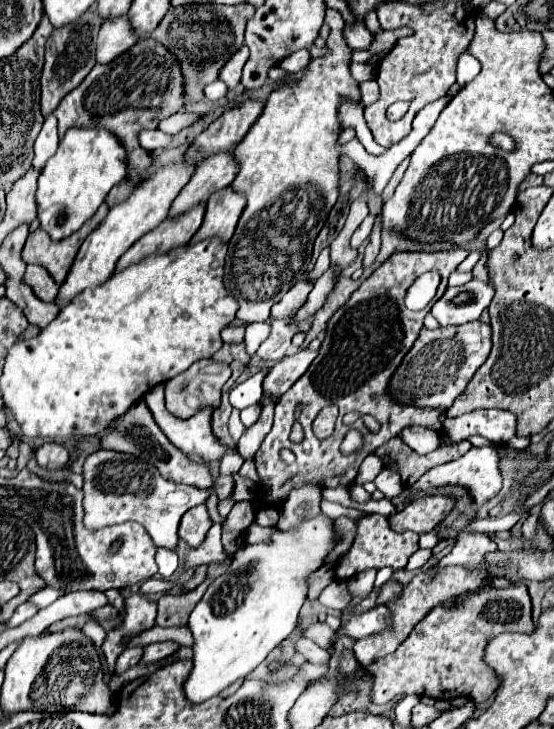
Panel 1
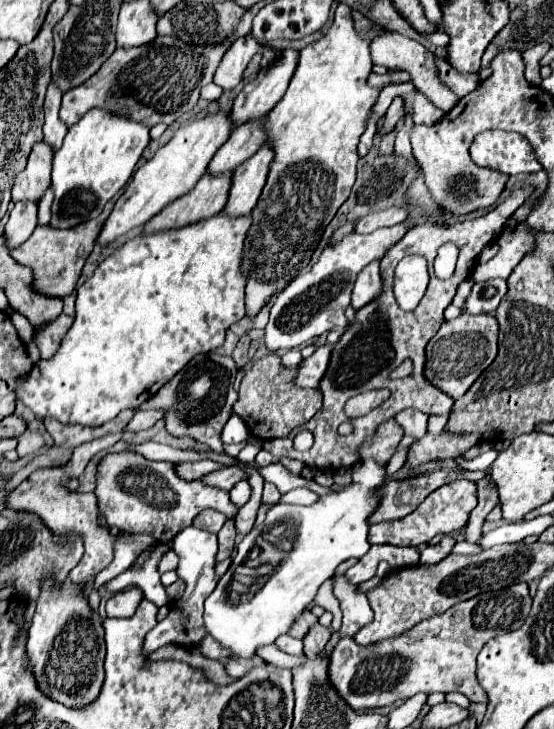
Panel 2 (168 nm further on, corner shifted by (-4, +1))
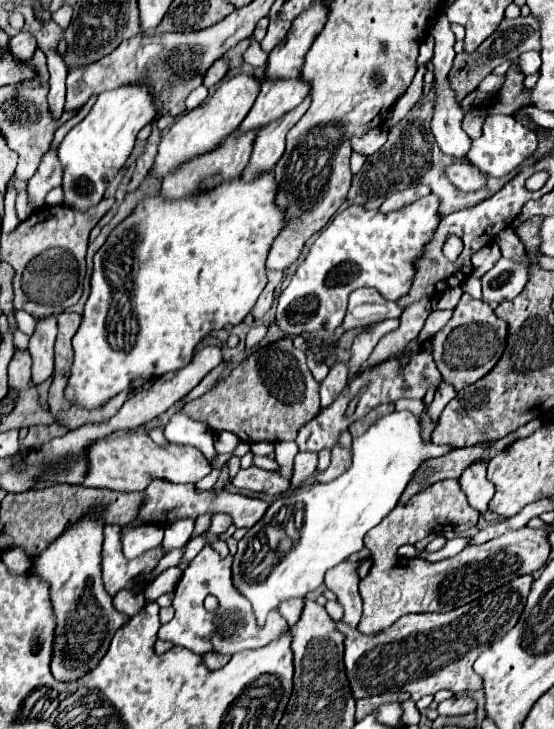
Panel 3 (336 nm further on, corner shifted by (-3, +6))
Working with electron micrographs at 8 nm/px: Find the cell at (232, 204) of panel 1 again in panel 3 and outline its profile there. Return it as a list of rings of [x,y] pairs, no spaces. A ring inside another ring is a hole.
[[[305,99],[299,107],[295,107],[293,111],[289,111],[281,119],[269,123],[267,127],[263,127],[257,133],[255,143],[253,143],[253,151],[251,151],[251,159],[241,175],[243,181],[251,181],[263,173],[269,173],[275,167],[275,163],[279,161],[279,157],[285,151],[287,131],[303,117],[307,107],[309,107],[309,99]]]

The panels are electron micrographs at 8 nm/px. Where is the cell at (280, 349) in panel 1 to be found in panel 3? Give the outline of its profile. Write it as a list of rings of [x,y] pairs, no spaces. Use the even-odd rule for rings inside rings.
[[[429,193],[427,197],[421,197],[419,201],[391,213],[379,213],[377,209],[365,211],[361,205],[351,205],[339,211],[331,219],[331,223],[321,231],[317,241],[311,245],[309,255],[291,277],[291,283],[281,291],[277,303],[277,319],[275,319],[279,329],[291,339],[303,333],[317,333],[323,329],[335,331],[343,323],[349,293],[359,287],[375,287],[389,301],[397,301],[401,295],[405,295],[411,287],[415,273],[413,259],[421,255],[423,245],[431,239],[439,223],[437,207],[439,207],[439,197]]]

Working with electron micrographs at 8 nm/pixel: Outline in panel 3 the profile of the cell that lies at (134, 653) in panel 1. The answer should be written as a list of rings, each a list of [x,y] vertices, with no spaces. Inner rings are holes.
[[[209,543],[207,547],[203,547],[203,551],[199,551],[199,555],[183,571],[183,577],[175,587],[173,609],[175,609],[175,617],[169,623],[161,625],[159,639],[171,641],[173,645],[185,647],[197,655],[207,653],[207,651],[233,655],[243,649],[265,647],[267,643],[283,635],[283,631],[287,631],[289,627],[287,621],[277,611],[267,617],[267,625],[263,629],[255,625],[251,605],[247,603],[247,599],[243,599],[237,593],[237,589],[231,583],[231,561],[221,559],[219,553]],[[207,593],[219,599],[219,609],[215,613],[207,613],[203,609],[203,599]]]

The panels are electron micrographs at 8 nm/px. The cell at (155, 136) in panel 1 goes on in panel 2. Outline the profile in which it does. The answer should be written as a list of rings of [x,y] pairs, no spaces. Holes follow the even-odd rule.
[[[92,108],[80,122],[68,128],[64,144],[54,152],[54,204],[52,204],[52,226],[72,228],[80,222],[96,218],[104,204],[130,180],[142,150],[148,146],[148,126],[126,120],[102,108]]]

